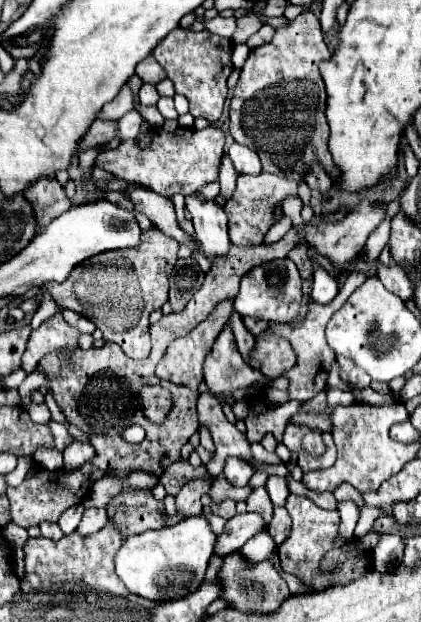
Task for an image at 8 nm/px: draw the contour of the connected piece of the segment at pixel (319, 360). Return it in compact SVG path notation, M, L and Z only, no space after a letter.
M358 270L350 272L348 278L346 278L346 282L344 282L344 286L342 286L340 292L338 292L338 296L336 296L330 304L324 304L324 306L322 306L322 304L316 304L316 302L310 304L310 312L308 312L308 316L306 316L306 320L304 320L302 324L292 324L292 326L288 326L288 324L274 324L274 326L270 328L270 332L278 334L278 336L286 336L286 338L290 340L290 344L294 346L294 352L296 352L296 356L298 356L296 366L294 366L290 372L286 372L286 376L292 380L292 382L290 382L290 388L288 388L292 400L302 400L302 402L306 402L306 400L312 400L318 392L324 390L324 384L326 384L326 378L328 378L328 370L330 370L330 364L332 364L332 360L334 360L334 352L332 352L332 348L328 346L326 336L324 336L326 324L328 324L328 320L332 318L332 314L334 314L338 308L344 306L344 302L348 300L348 296L350 296L366 278L368 278L368 276L362 274L362 272L358 272Z

